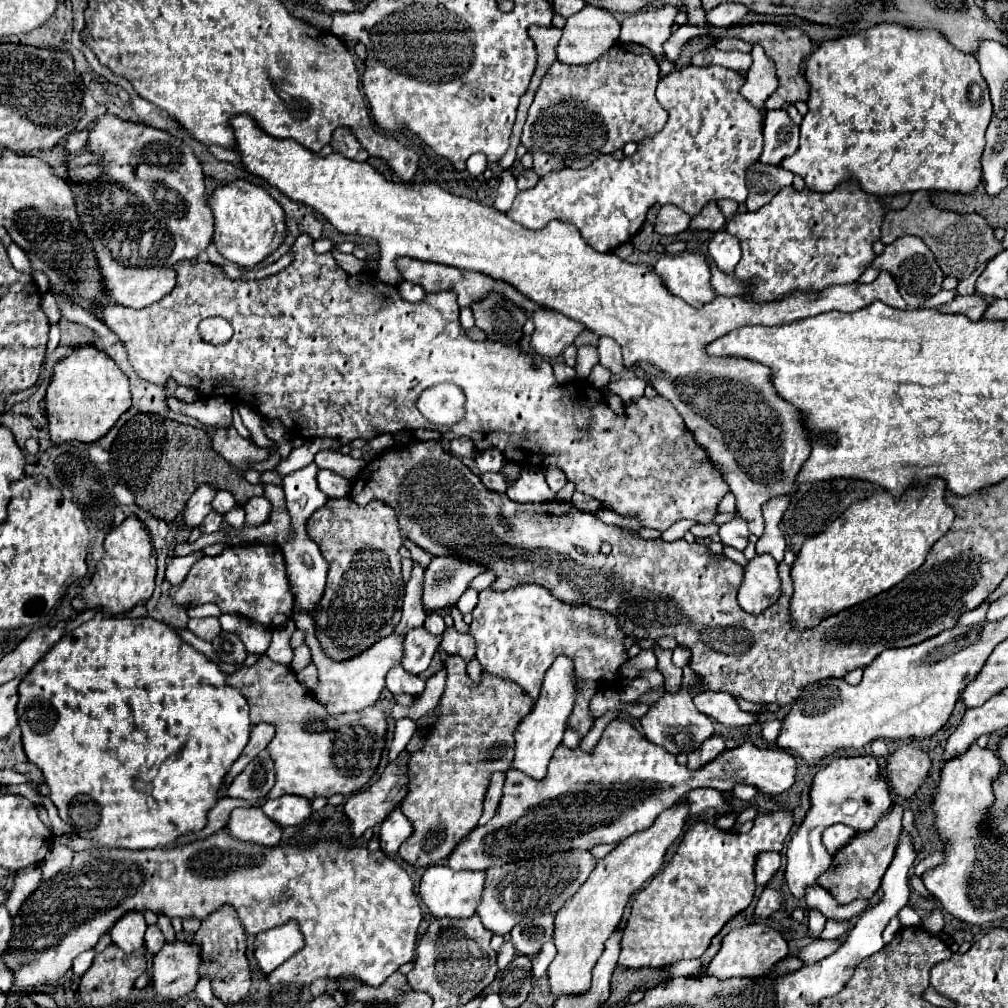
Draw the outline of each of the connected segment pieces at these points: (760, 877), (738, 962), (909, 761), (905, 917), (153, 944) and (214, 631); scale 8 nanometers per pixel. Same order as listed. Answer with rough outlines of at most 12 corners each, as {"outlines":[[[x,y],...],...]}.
{"outlines":[[[760,852],[756,884],[764,886],[780,868],[778,852]],[[766,924],[724,936],[706,974],[764,976],[788,946]],[[902,746],[888,756],[894,792],[912,798],[924,782],[930,758]],[[908,905],[900,910],[902,927],[921,924],[919,915]],[[156,924],[146,930],[146,946],[156,954],[164,944],[160,928]],[[218,618],[190,620],[188,630],[212,642],[222,632]]]}

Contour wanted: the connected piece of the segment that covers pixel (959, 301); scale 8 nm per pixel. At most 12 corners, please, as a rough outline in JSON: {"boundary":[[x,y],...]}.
{"boundary":[[956,296],[940,312],[982,320],[988,302],[982,296]]}

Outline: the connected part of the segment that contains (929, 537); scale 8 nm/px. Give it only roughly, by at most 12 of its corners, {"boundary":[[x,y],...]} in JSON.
{"boundary":[[946,482],[854,502],[792,564],[798,630],[896,586],[954,522]]}

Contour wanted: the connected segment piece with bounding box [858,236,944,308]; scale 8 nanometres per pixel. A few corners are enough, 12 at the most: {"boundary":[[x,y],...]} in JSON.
{"boundary":[[918,236],[886,246],[858,282],[896,276],[910,308],[942,290],[944,274]]}

